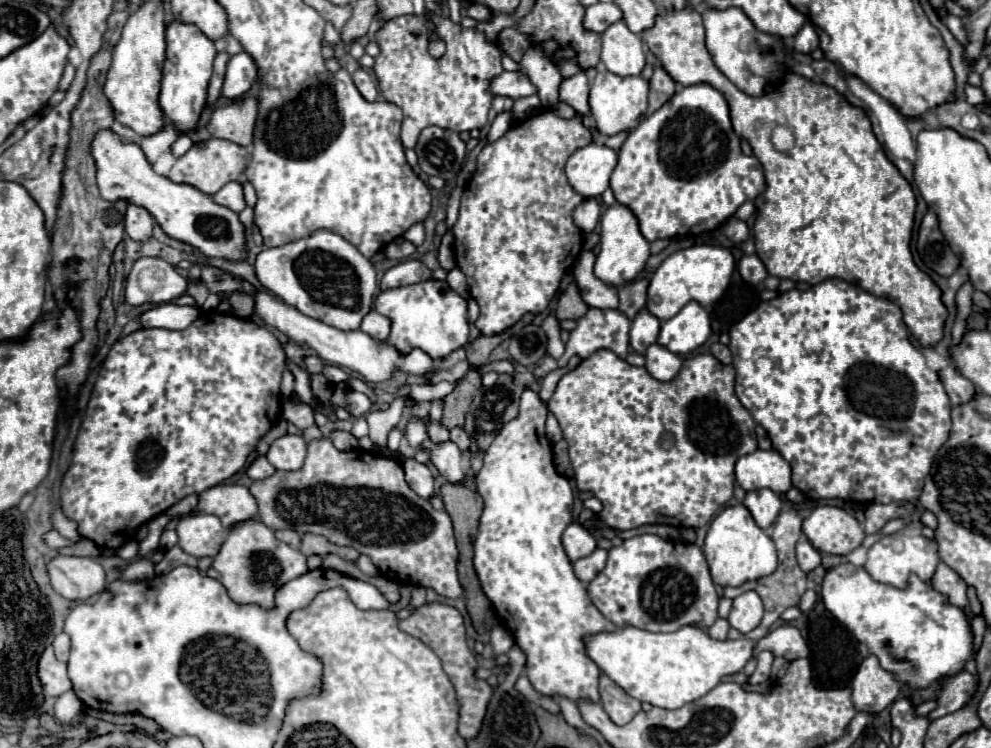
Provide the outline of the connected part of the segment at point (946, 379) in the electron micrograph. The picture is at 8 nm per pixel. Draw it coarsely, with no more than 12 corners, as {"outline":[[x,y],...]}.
{"outline":[[955,366],[939,370],[953,406],[969,402],[975,386]]}

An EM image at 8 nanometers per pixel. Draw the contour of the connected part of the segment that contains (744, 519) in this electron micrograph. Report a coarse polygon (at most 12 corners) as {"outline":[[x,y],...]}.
{"outline":[[725,508],[703,554],[717,586],[775,572],[777,550],[751,512]]}

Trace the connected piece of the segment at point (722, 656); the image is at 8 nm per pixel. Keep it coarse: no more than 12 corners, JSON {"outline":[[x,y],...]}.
{"outline":[[697,626],[585,636],[587,656],[637,700],[675,710],[743,670],[747,638]]}

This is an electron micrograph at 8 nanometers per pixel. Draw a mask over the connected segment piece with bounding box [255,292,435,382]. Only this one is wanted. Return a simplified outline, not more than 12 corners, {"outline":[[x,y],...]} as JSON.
{"outline":[[255,294],[257,314],[323,360],[383,382],[435,362],[403,356],[361,330],[335,330],[283,300]]}

